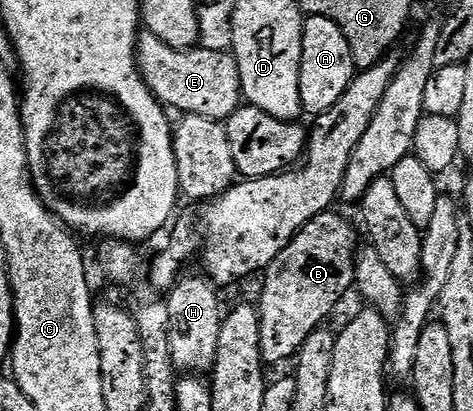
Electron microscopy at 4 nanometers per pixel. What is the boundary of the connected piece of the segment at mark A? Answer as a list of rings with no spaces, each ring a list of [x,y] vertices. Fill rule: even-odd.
[[[307,16],[303,21],[303,45],[299,71],[302,111],[318,114],[329,110],[339,101],[341,94],[345,94],[345,90],[356,75],[355,59],[349,50],[349,42],[345,34],[341,34],[337,22],[324,16]]]

